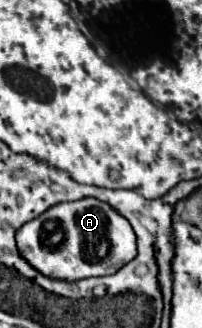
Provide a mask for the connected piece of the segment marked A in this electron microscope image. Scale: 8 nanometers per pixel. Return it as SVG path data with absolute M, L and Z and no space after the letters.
M92 197L78 199L72 203L58 203L50 207L48 211L44 211L36 219L20 227L20 231L16 233L16 243L22 257L34 269L38 269L42 275L64 279L64 281L78 281L94 275L112 275L136 257L136 235L130 221L108 203L102 203Z

